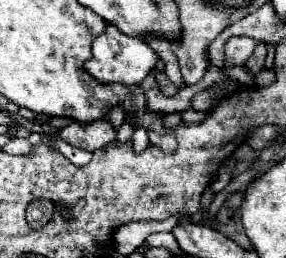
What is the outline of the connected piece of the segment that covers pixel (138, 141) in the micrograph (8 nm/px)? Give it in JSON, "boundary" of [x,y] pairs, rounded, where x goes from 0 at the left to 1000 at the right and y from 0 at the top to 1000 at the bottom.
{"boundary":[[[479,492],[479,500],[472,500],[472,516],[465,516],[465,531],[458,531],[458,554],[465,554],[465,578],[472,578],[479,593],[493,593],[493,585],[521,562],[514,508],[507,508],[500,492]]]}

